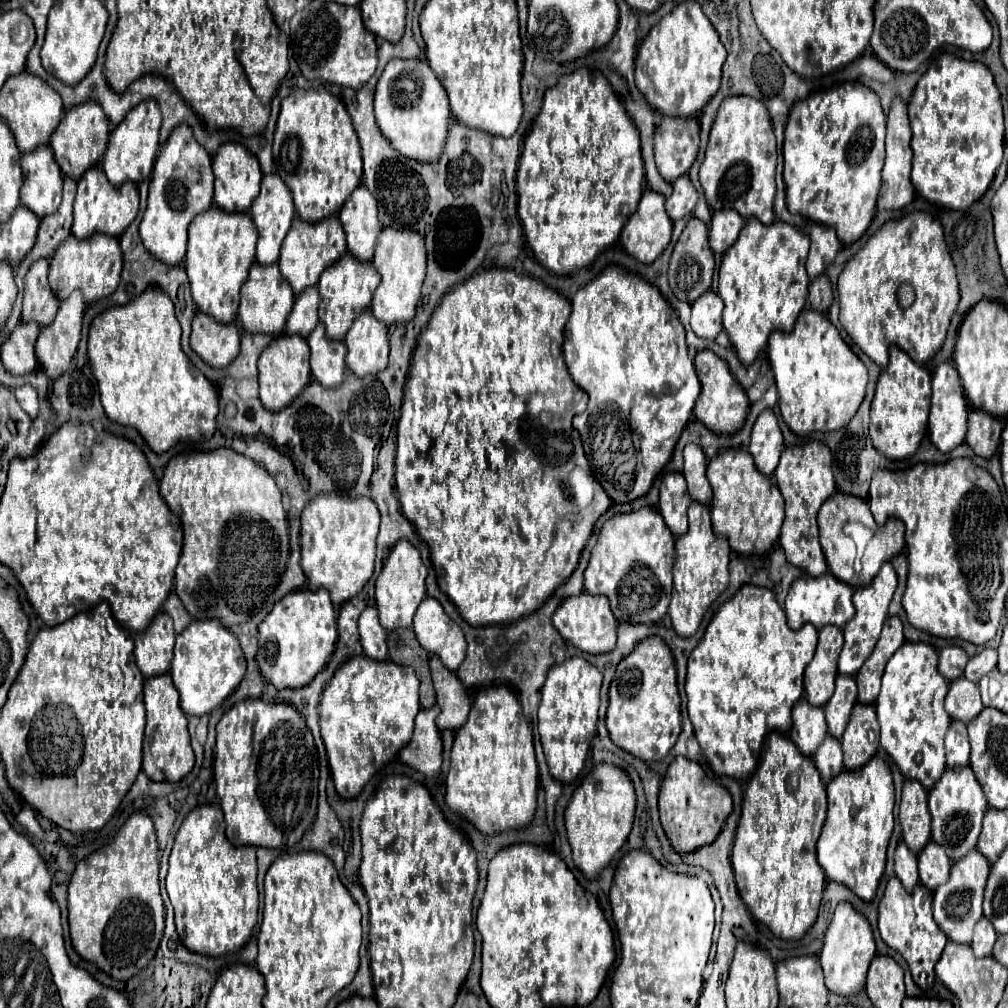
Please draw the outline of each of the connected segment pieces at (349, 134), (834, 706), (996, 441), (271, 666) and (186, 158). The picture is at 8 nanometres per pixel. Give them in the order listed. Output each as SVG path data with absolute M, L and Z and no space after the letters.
M324 87L294 89L282 101L274 135L274 163L292 193L300 219L316 223L336 215L362 177L362 151L344 103Z
M838 675L836 691L832 699L828 701L828 705L824 707L826 721L828 721L828 733L834 735L836 739L840 739L840 735L844 733L848 725L850 711L856 705L856 691L858 691L856 679L852 675Z
M970 411L966 443L978 457L990 459L992 455L996 455L1000 447L1000 435L1002 435L1000 419L984 415L984 411Z
M296 591L282 597L258 627L258 667L262 677L278 691L308 685L318 671L324 669L334 653L338 631L336 611L328 591Z
M180 123L160 149L152 171L148 207L140 223L140 237L150 255L162 259L166 265L182 263L186 255L188 225L198 213L212 207L212 185L214 175L210 155L196 143L192 129L186 123Z

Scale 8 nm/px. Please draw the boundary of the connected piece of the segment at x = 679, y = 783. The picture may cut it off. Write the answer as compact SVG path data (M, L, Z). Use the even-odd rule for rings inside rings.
M674 757L660 789L660 823L672 849L680 855L706 847L722 831L726 817L732 813L732 797L714 777L710 777L700 763L686 757Z

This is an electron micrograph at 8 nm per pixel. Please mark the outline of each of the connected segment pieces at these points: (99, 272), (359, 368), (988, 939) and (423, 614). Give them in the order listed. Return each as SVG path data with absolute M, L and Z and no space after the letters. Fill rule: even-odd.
M96 233L90 239L78 241L74 235L70 235L58 249L54 259L50 261L50 287L56 293L60 301L68 299L68 295L78 289L82 291L82 297L86 303L94 303L102 297L108 297L116 291L120 283L122 273L122 251L120 243L112 235Z
M372 311L358 315L356 323L344 337L348 369L356 377L376 375L388 365L388 327L380 323Z
M982 917L976 923L976 931L974 931L974 939L972 939L974 955L976 957L990 957L994 941L996 941L996 931L994 931L992 923L988 923L988 919Z
M426 597L416 615L414 615L414 633L420 641L420 645L432 653L438 655L450 671L456 671L458 665L466 657L466 639L464 631L458 623L454 623L442 609L442 605Z

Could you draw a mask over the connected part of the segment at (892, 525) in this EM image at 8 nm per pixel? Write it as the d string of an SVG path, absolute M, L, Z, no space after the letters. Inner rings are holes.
M836 491L832 497L824 501L818 511L818 529L820 529L820 545L826 557L828 571L836 575L842 583L852 585L852 589L866 587L872 583L882 563L890 561L898 553L902 553L904 541L904 523L900 519L888 519L886 525L878 527L870 505L864 499L856 499L852 495L844 495ZM866 529L866 531L864 531ZM868 531L872 535L868 535Z

